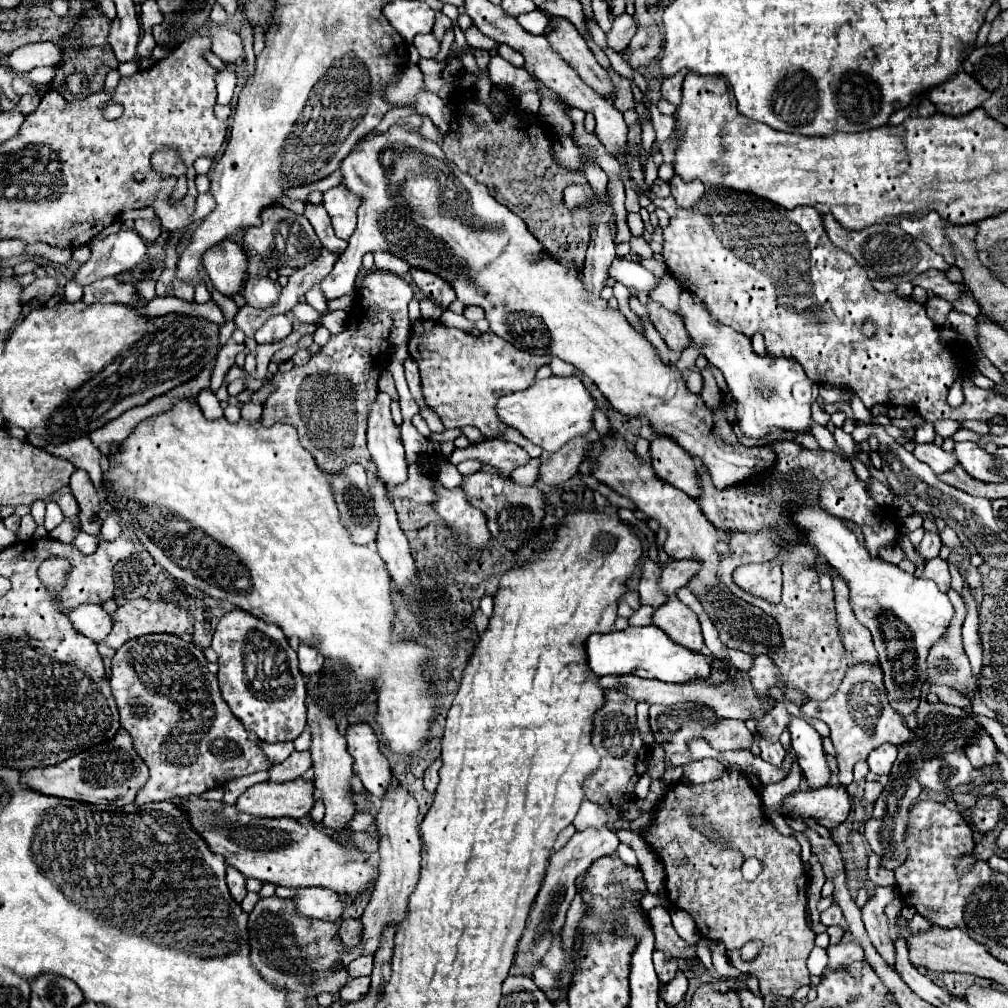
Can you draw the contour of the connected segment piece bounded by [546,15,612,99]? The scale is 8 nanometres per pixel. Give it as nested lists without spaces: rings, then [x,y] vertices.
[[[550,15],[548,21],[552,23],[552,29],[546,33],[546,39],[552,45],[552,49],[578,71],[578,75],[586,85],[590,85],[594,91],[598,91],[608,99],[608,91],[612,89],[612,83],[606,77],[606,71],[592,55],[592,51],[588,49],[584,37],[576,31],[576,27],[566,17]]]

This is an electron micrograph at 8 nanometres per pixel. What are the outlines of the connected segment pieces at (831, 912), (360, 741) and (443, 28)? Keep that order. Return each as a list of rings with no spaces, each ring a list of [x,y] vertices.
[[[828,907],[822,915],[820,915],[822,923],[828,927],[828,925],[842,925],[844,923],[844,917],[842,917],[842,911],[838,907]]]
[[[356,723],[346,731],[348,753],[354,759],[354,775],[362,781],[364,789],[382,799],[392,787],[392,773],[386,757],[378,749],[378,739],[370,725]]]
[[[436,11],[436,25],[434,25],[434,29],[432,29],[432,35],[434,35],[438,41],[442,41],[444,33],[446,33],[448,29],[452,29],[452,27],[454,27],[452,19],[448,19],[442,11]]]

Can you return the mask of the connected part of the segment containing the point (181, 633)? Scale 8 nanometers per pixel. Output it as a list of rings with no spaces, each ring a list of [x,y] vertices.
[[[132,599],[132,601],[126,601],[122,607],[118,607],[110,617],[112,617],[112,631],[102,643],[112,647],[112,649],[118,649],[128,639],[148,635],[148,633],[172,633],[172,635],[178,635],[178,637],[188,637],[192,633],[192,629],[194,629],[192,627],[194,619],[192,619],[190,613],[186,613],[182,607],[162,603],[162,601]]]

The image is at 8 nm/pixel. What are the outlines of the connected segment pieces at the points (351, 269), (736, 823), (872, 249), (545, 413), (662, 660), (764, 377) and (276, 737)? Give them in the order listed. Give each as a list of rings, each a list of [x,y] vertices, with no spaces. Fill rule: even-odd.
[[[394,123],[384,133],[370,131],[358,141],[356,149],[342,159],[338,169],[342,171],[340,185],[358,195],[362,205],[358,207],[358,227],[348,239],[348,249],[338,257],[334,269],[320,283],[326,299],[338,299],[344,295],[356,299],[354,279],[360,271],[362,255],[366,251],[388,251],[390,255],[404,259],[410,267],[442,277],[456,291],[460,303],[480,305],[490,323],[490,331],[516,345],[520,351],[556,355],[578,367],[598,385],[614,409],[632,417],[644,415],[654,433],[672,437],[690,455],[700,457],[716,487],[730,487],[732,483],[740,483],[740,479],[748,479],[748,475],[756,475],[756,471],[764,471],[764,467],[772,465],[772,451],[764,447],[750,449],[742,443],[728,447],[710,435],[712,415],[700,395],[694,395],[684,387],[684,377],[676,373],[672,365],[660,361],[656,349],[632,329],[620,311],[608,309],[602,297],[592,299],[592,295],[584,295],[580,273],[564,269],[554,259],[546,259],[544,249],[524,227],[522,219],[502,203],[496,203],[484,183],[448,161],[442,147],[436,141],[426,139],[420,129],[410,129],[408,123]]]
[[[724,771],[724,775],[712,783],[690,785],[680,781],[672,785],[656,807],[654,825],[642,837],[666,867],[666,891],[670,901],[692,915],[702,937],[724,943],[730,965],[754,975],[762,995],[776,993],[792,997],[798,987],[810,983],[806,959],[814,949],[814,931],[806,921],[808,875],[802,869],[800,845],[794,837],[780,835],[766,821],[762,801],[744,773]],[[748,857],[756,857],[764,863],[762,873],[752,883],[740,875],[740,865]],[[748,941],[762,941],[762,949],[752,961],[744,961],[740,955],[740,949]]]
[[[826,215],[824,229],[836,247],[850,253],[856,259],[856,263],[860,263],[860,267],[866,269],[866,273],[872,281],[886,279],[886,281],[892,281],[898,285],[902,281],[916,279],[916,275],[920,275],[928,269],[938,269],[942,273],[946,273],[950,269],[950,265],[946,263],[946,259],[942,255],[934,253],[926,243],[912,239],[912,235],[904,233],[896,223],[872,225],[872,227],[866,227],[856,233],[856,231],[844,231],[844,227],[840,227],[830,215]]]
[[[550,375],[548,379],[540,379],[532,383],[524,391],[506,395],[504,399],[500,399],[496,407],[496,413],[506,425],[518,429],[532,443],[552,453],[558,451],[570,439],[586,437],[586,433],[592,429],[594,411],[596,411],[594,397],[588,391],[588,387],[582,383],[582,379],[576,375],[570,377]]]
[[[656,625],[648,627],[628,627],[624,631],[610,631],[610,633],[594,633],[586,639],[584,645],[588,653],[588,665],[596,675],[640,675],[652,677],[666,683],[686,683],[698,677],[708,677],[712,669],[712,657],[704,657],[700,653],[692,653],[668,639],[664,631]]]
[[[682,291],[678,313],[684,317],[684,323],[688,327],[688,333],[692,335],[692,341],[696,343],[696,347],[704,347],[702,349],[702,355],[714,367],[718,367],[722,371],[732,397],[738,401],[738,425],[740,425],[740,429],[742,429],[744,435],[754,437],[754,439],[760,439],[760,437],[764,437],[768,433],[770,427],[792,429],[792,431],[800,431],[800,433],[806,433],[808,431],[808,427],[812,425],[810,405],[818,397],[818,385],[806,377],[804,369],[800,367],[800,363],[796,363],[794,359],[766,359],[764,361],[760,357],[752,357],[752,341],[748,337],[732,331],[732,327],[720,327],[720,323],[716,323],[708,315],[706,307],[690,291]]]
[[[232,609],[216,625],[216,631],[212,637],[212,649],[218,653],[218,665],[220,665],[218,681],[220,681],[222,697],[232,709],[234,717],[238,717],[246,729],[254,731],[262,741],[268,741],[268,743],[286,741],[286,739],[294,741],[306,729],[304,675],[300,675],[298,671],[296,651],[288,645],[288,639],[284,637],[278,625],[264,623],[242,609]]]

